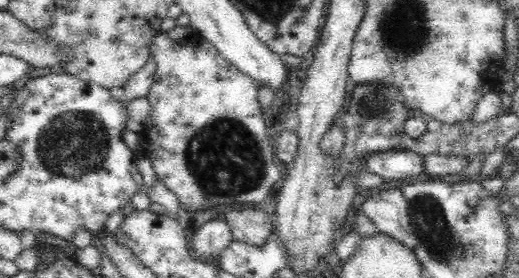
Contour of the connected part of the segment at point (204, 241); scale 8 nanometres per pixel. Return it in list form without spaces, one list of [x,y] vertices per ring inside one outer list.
[[[219,218],[202,224],[195,231],[195,236],[191,234],[189,238],[190,247],[195,250],[195,254],[208,261],[215,257],[219,258],[232,241],[229,227]]]

